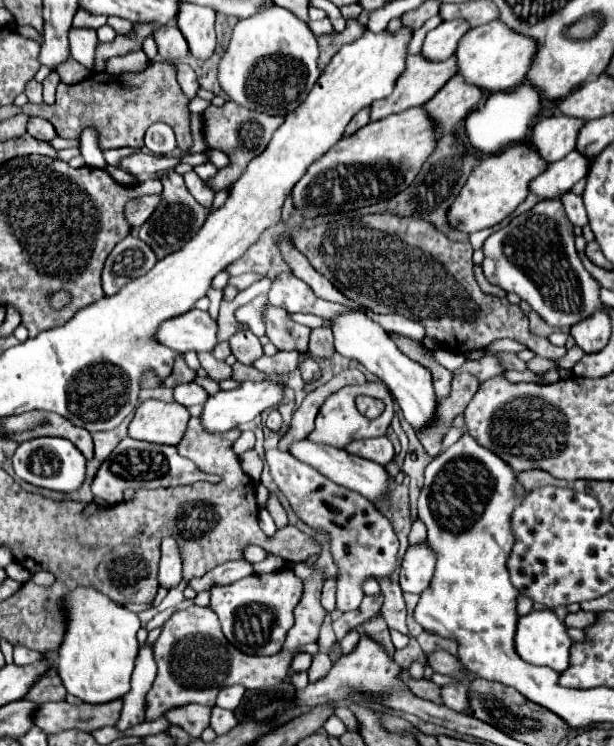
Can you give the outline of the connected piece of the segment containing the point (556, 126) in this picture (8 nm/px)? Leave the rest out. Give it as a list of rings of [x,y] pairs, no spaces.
[[[553,115],[539,119],[533,127],[531,139],[527,141],[541,159],[549,165],[559,159],[563,159],[567,153],[575,149],[575,139],[583,123],[577,123],[577,119],[569,119],[565,115]]]

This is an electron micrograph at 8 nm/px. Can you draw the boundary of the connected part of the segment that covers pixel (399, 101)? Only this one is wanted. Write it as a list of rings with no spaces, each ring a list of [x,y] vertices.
[[[409,55],[407,57],[407,67],[399,75],[393,93],[389,97],[385,97],[385,99],[373,101],[373,105],[371,105],[371,121],[379,121],[379,119],[385,119],[387,115],[401,113],[405,109],[427,103],[455,73],[457,73],[457,63],[455,63],[453,57],[449,57],[447,61],[441,61],[441,63],[433,63],[433,61],[425,61],[425,57],[421,57],[421,55]]]

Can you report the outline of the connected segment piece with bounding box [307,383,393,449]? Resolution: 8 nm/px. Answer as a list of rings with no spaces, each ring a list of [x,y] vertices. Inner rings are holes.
[[[365,383],[365,385],[349,385],[349,387],[343,387],[339,389],[337,393],[333,393],[331,397],[327,397],[327,401],[321,405],[319,409],[319,415],[315,419],[315,429],[313,433],[307,435],[309,441],[313,443],[321,443],[321,445],[331,445],[331,447],[337,447],[337,449],[345,449],[351,441],[357,441],[357,439],[367,439],[367,437],[383,437],[387,433],[387,427],[391,423],[391,417],[393,417],[393,399],[389,395],[389,391],[385,389],[385,385],[381,383]],[[359,395],[369,395],[369,397],[375,397],[375,399],[381,399],[385,403],[385,411],[381,417],[377,419],[367,419],[363,417],[359,411],[357,411],[357,405],[355,405],[355,399]]]

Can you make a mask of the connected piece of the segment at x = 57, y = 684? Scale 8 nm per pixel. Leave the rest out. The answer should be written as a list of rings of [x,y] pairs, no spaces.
[[[39,679],[39,683],[31,685],[25,699],[43,705],[43,703],[49,703],[49,701],[63,701],[65,693],[67,691],[65,691],[65,687],[59,679]]]

